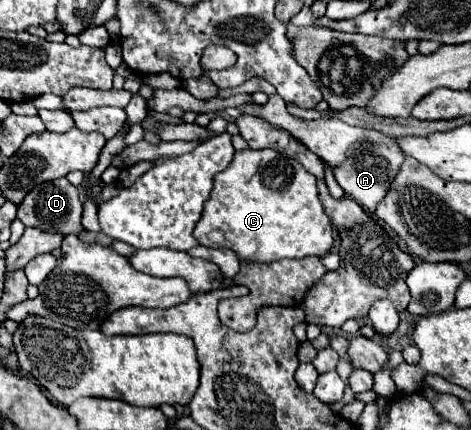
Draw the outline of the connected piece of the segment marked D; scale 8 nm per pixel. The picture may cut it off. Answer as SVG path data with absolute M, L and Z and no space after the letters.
M60 177L60 179L54 179L54 181L46 181L42 185L36 185L24 197L24 201L18 205L18 215L16 217L26 227L38 227L38 229L56 231L56 233L62 233L62 235L68 235L68 233L78 235L84 229L82 223L80 223L80 219L82 219L80 193L66 177Z

